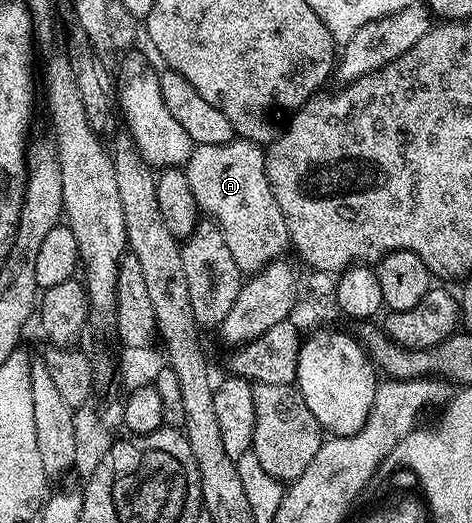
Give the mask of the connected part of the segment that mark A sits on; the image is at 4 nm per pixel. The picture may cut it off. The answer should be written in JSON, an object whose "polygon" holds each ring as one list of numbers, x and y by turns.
{"polygon":[[233,139,217,145,198,145,193,148,186,162,186,172,190,179,190,191,194,191,194,199,201,210,204,209,209,218,219,225,226,239,226,247,230,247,230,255,234,255,234,263,238,263,241,274,251,275,263,269,271,261,277,260,285,248,289,248,288,228,282,215,282,207,278,207,278,199,274,199,274,191,268,182,264,170,265,150,254,141]]}

